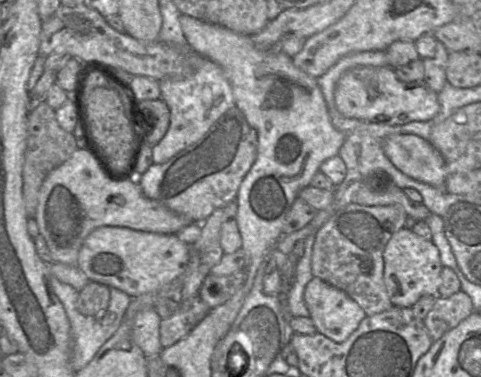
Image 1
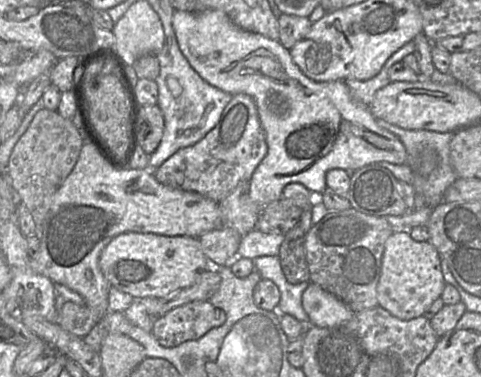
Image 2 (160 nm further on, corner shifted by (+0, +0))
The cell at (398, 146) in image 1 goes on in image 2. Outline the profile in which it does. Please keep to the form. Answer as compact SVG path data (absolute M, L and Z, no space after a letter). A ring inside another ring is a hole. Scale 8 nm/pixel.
M217 9L200 12L175 10L172 25L181 52L205 81L232 95L247 94L255 101L268 148L249 180L250 198L259 206L264 207L282 198L283 188L293 182L304 185L311 193L322 194L327 187L326 173L331 169L355 172L379 162L406 164L407 152L403 143L377 125L369 108L353 99L344 81L317 82L308 78L293 62L290 50L279 41L240 28L224 11Z

